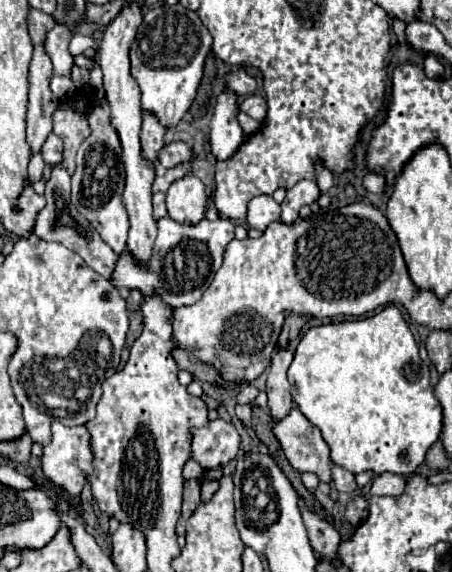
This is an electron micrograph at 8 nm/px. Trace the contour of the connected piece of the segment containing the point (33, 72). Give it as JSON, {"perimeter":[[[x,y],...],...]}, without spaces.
{"perimeter":[[[34,45],[33,60],[29,66],[29,106],[27,106],[27,144],[31,146],[31,154],[39,154],[43,142],[51,134],[51,114],[57,106],[57,98],[49,90],[51,72],[53,72],[53,66],[44,46]]]}

